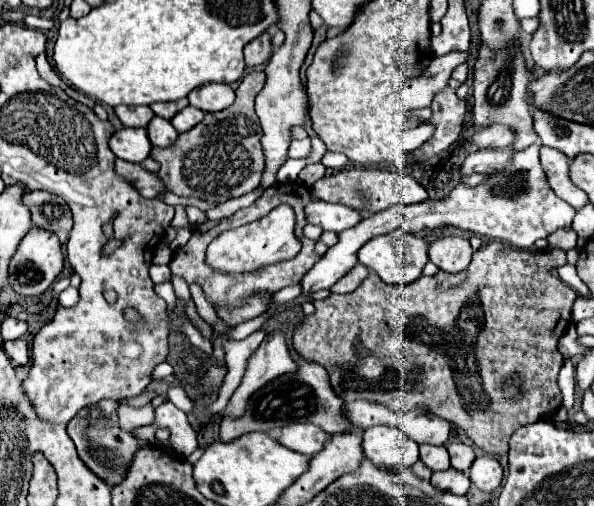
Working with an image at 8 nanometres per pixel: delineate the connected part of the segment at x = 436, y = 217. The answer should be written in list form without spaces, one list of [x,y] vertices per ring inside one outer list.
[[[536,143],[532,147],[526,147],[524,151],[514,153],[510,169],[490,175],[480,187],[464,187],[460,183],[444,201],[428,199],[424,203],[414,203],[414,205],[396,205],[364,217],[356,227],[340,231],[338,233],[340,241],[334,247],[330,247],[326,255],[322,255],[322,259],[302,279],[302,287],[304,287],[302,293],[308,295],[318,289],[330,289],[358,263],[356,253],[366,241],[378,235],[386,235],[394,229],[420,233],[424,229],[436,229],[440,225],[454,225],[482,237],[508,241],[518,249],[530,249],[534,241],[546,239],[550,233],[554,233],[560,227],[570,227],[576,209],[564,203],[562,199],[558,199],[554,191],[548,187],[548,183],[544,183],[544,171],[540,171],[538,155],[540,155],[540,145]]]

